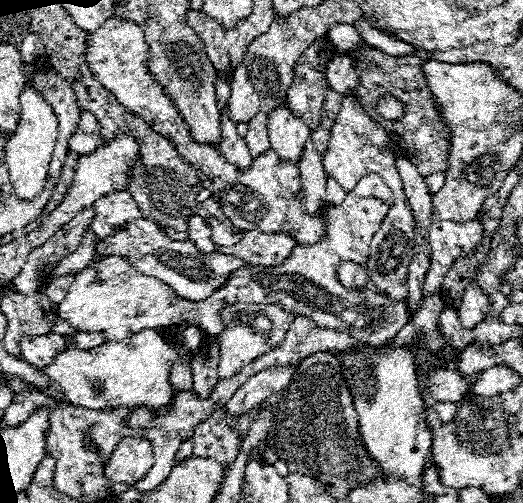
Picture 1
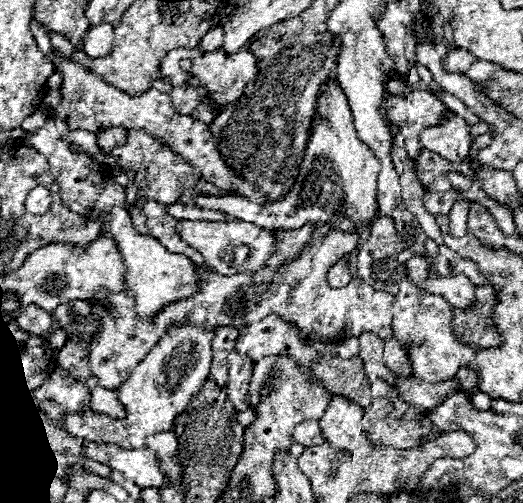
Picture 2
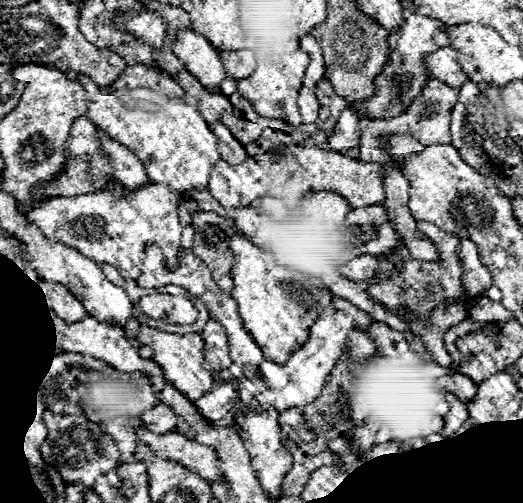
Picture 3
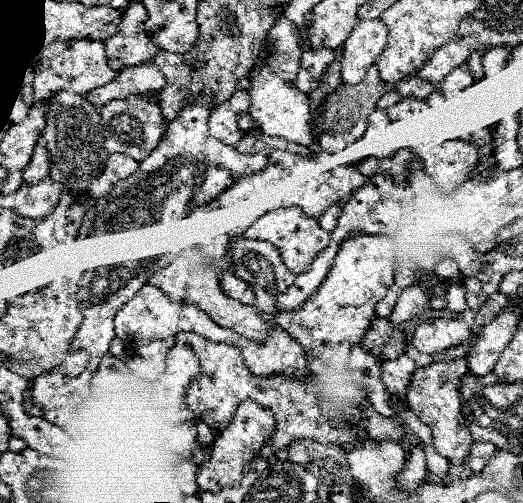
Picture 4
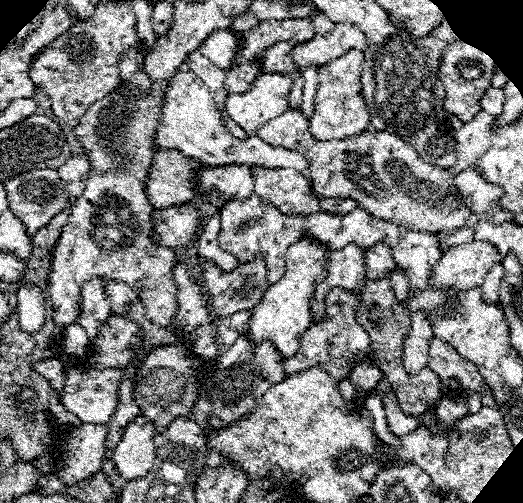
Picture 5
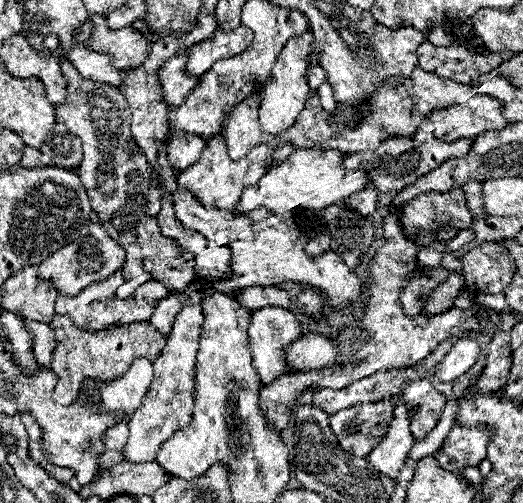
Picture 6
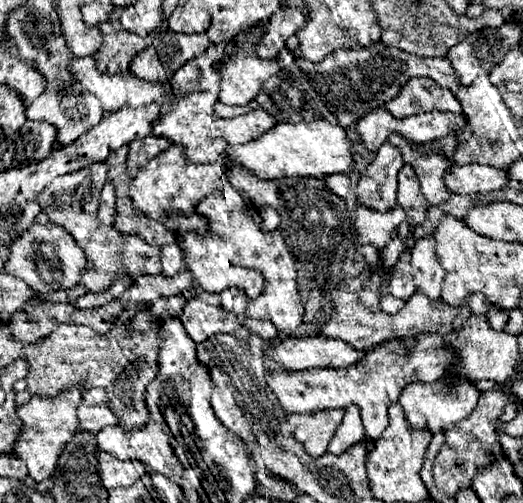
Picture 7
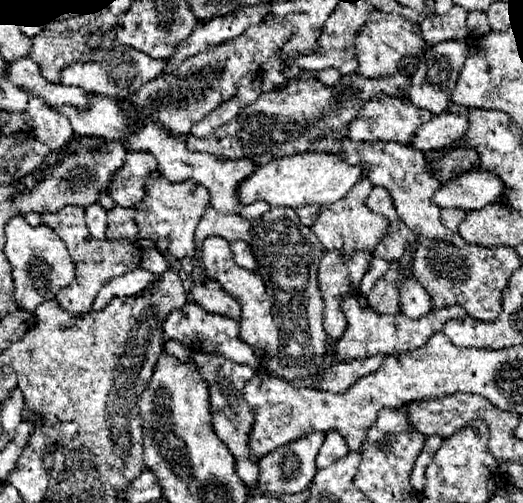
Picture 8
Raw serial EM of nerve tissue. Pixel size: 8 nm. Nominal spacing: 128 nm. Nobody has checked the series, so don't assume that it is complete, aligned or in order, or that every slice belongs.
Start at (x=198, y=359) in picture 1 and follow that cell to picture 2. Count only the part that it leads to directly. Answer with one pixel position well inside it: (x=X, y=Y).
(x=161, y=225)

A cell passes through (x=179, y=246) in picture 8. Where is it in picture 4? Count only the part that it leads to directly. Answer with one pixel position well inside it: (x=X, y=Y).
(x=383, y=341)

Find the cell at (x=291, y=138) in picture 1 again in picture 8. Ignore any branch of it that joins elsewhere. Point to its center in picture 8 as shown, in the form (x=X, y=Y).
(x=474, y=191)

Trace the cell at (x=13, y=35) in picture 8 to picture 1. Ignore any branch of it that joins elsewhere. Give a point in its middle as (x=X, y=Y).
(x=475, y=303)

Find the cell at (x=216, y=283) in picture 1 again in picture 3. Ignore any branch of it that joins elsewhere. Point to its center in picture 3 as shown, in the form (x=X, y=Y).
(x=402, y=80)

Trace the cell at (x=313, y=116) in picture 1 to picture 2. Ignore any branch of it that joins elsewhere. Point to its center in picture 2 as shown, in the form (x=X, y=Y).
(x=388, y=421)

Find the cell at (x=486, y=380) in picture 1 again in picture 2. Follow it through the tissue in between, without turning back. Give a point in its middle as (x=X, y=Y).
(x=458, y=62)

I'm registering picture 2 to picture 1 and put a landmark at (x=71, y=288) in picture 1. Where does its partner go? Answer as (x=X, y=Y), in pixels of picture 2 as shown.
(x=82, y=372)

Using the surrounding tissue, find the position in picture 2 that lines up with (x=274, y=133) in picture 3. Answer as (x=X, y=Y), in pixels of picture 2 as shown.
(x=321, y=361)

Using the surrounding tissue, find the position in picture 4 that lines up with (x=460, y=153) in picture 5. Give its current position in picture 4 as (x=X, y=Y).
(x=364, y=496)

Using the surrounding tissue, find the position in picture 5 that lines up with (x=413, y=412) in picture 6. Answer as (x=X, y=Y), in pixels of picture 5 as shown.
(x=13, y=249)

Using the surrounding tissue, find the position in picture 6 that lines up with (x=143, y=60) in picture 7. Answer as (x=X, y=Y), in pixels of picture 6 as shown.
(x=174, y=48)

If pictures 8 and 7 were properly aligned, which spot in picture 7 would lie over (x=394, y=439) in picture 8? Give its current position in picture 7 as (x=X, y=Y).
(x=403, y=421)

